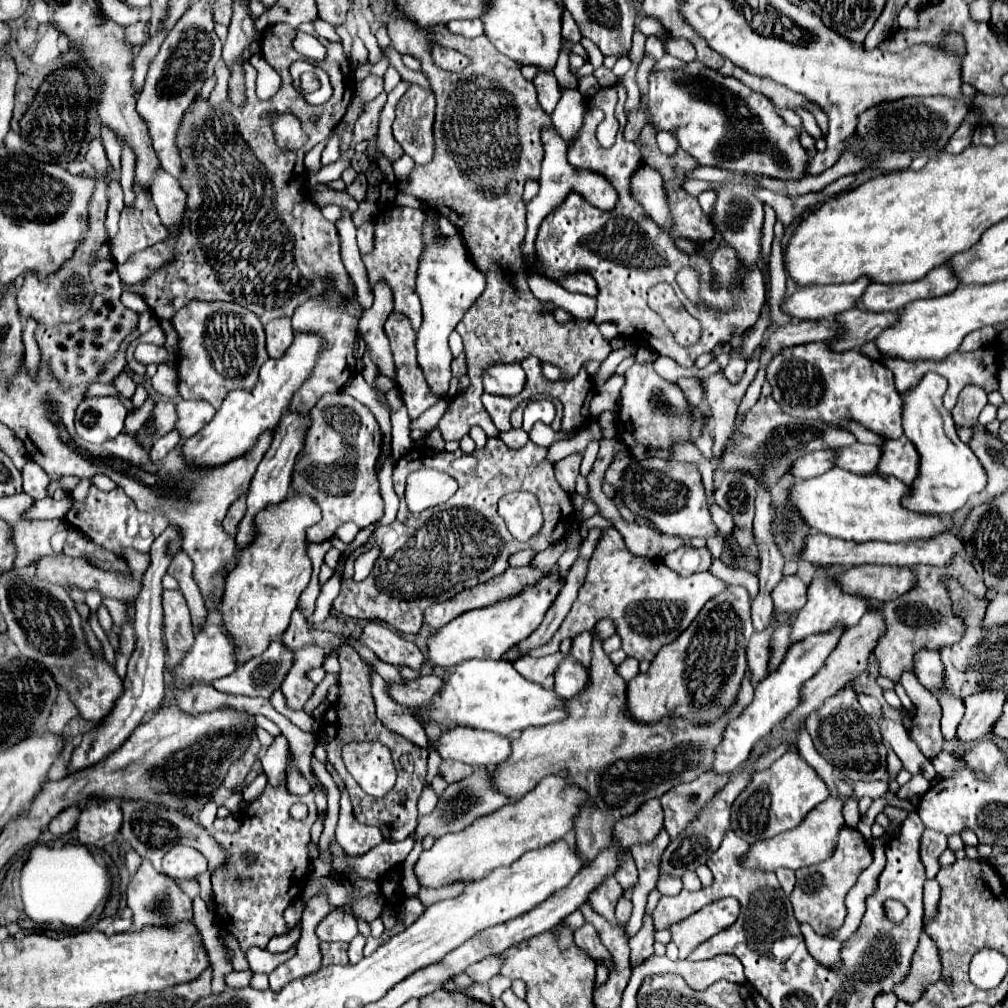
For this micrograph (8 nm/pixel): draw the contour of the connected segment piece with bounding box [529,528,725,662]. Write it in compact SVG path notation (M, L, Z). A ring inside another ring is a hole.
M609 528L603 532L601 542L591 556L585 584L581 586L579 596L561 628L545 646L533 648L529 654L555 654L559 652L563 638L573 638L585 630L593 630L597 620L611 618L625 654L651 662L665 644L671 644L683 630L687 630L703 604L723 590L725 582L711 576L709 572L699 572L685 578L669 570L661 560L631 554L623 542L623 536L615 528Z

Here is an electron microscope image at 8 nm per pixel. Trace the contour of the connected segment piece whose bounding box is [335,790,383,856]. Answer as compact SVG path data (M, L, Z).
M341 790L339 798L339 822L337 822L337 842L351 856L363 856L367 850L383 842L381 830L377 826L365 826L353 818L353 808L347 790Z

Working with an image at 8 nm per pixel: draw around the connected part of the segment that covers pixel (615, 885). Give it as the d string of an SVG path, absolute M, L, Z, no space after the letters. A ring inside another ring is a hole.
M605 878L605 882L601 882L601 886L593 890L593 894L589 894L587 902L597 914L601 914L607 922L611 922L611 926L621 926L615 918L615 904L621 894L623 888L619 886L619 882L615 878Z

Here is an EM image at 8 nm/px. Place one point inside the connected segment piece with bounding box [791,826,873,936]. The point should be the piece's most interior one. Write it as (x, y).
(819, 898)

